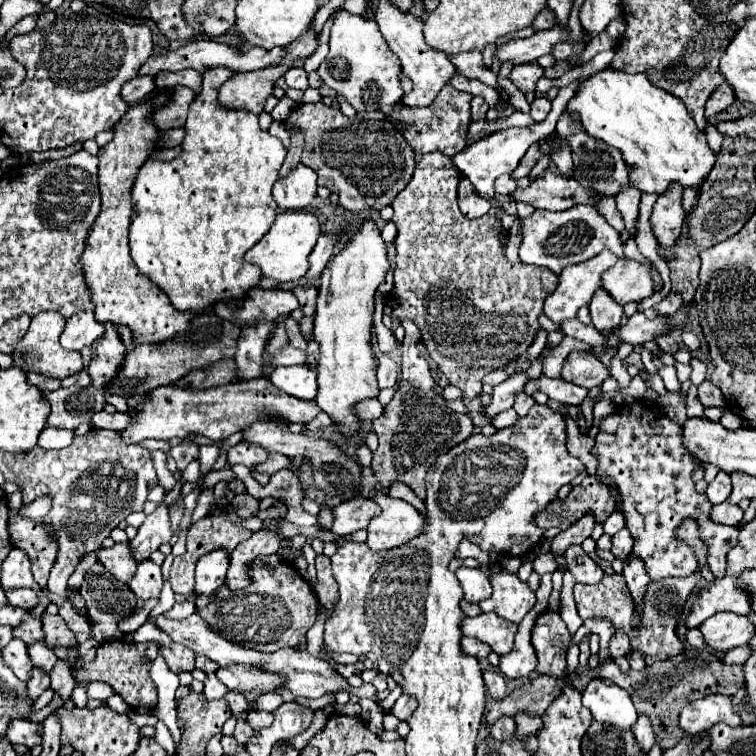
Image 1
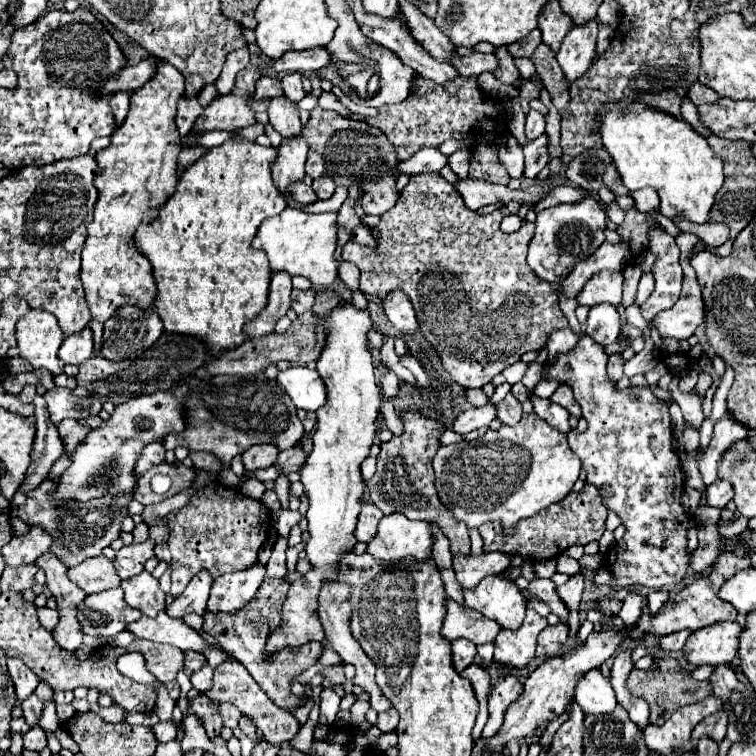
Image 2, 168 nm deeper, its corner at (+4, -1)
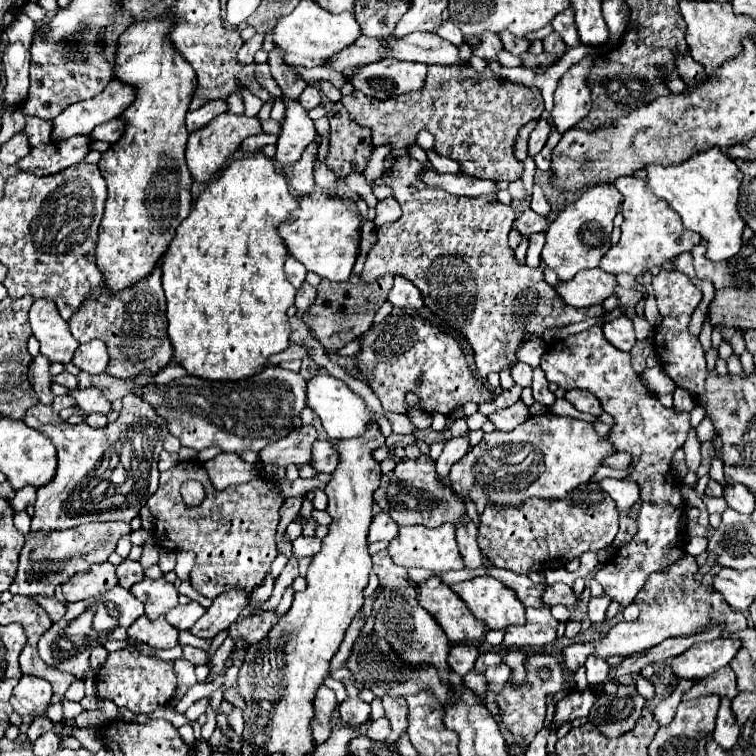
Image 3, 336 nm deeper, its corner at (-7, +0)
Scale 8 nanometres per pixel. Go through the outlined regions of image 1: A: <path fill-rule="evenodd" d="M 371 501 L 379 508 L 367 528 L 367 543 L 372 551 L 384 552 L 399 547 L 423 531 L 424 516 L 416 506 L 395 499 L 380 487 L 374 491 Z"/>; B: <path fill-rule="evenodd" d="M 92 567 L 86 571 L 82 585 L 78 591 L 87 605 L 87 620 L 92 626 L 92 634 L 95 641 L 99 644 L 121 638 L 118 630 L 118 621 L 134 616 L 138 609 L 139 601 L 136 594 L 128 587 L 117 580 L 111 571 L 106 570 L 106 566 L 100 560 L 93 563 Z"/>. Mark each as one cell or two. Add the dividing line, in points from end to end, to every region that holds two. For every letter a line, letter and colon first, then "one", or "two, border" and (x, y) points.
A: one
B: one

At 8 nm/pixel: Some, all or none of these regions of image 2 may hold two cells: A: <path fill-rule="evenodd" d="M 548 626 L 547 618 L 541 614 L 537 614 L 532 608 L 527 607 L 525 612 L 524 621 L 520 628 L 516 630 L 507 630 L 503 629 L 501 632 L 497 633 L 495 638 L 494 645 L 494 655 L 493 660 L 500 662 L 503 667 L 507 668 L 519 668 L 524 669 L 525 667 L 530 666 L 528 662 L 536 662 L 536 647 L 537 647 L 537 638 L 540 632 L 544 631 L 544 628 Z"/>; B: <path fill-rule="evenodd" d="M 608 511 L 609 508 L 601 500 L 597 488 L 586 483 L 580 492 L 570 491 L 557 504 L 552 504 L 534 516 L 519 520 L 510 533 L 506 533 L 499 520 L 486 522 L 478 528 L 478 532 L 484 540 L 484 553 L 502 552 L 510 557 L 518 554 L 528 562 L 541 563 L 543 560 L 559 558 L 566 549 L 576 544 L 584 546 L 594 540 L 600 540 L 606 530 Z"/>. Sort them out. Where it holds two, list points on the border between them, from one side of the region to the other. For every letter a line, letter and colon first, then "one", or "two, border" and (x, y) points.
A: one
B: one

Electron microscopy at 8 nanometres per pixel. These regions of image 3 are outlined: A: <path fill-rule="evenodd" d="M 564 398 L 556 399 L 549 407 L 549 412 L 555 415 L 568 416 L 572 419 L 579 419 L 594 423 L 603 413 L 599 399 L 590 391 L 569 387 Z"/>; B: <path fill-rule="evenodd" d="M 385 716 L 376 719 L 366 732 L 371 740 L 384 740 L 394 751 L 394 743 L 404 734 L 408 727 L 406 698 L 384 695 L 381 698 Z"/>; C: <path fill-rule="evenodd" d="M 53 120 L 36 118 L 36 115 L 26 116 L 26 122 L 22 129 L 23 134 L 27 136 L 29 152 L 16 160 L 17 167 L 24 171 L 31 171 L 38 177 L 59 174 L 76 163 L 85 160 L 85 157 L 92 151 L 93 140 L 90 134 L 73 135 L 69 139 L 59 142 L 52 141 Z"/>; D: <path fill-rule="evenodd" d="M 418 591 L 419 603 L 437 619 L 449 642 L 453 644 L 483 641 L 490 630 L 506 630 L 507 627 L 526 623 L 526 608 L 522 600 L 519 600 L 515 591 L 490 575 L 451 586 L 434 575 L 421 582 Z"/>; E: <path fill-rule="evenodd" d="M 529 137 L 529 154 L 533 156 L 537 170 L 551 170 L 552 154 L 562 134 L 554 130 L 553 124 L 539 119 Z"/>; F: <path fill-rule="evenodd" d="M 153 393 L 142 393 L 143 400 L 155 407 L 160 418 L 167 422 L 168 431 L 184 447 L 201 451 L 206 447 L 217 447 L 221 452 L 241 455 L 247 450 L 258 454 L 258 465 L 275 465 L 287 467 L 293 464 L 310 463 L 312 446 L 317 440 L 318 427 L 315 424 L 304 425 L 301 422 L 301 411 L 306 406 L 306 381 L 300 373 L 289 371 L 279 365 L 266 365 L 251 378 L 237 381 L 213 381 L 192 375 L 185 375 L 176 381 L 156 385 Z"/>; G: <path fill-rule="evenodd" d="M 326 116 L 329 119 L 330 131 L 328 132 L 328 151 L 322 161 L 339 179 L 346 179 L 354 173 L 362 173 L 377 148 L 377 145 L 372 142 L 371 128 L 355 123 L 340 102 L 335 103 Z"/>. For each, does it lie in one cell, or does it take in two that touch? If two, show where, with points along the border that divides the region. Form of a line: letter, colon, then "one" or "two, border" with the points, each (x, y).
A: two, border (564, 398), (578, 410), (589, 412), (596, 417)
B: two, border (385, 716), (389, 720), (391, 732), (383, 739)
C: one
D: two, border (450, 586), (471, 613), (490, 629)
E: two, border (553, 130), (547, 136), (538, 152), (533, 156)
F: two, border (302, 425), (296, 427), (283, 437), (270, 442), (258, 454)
G: one

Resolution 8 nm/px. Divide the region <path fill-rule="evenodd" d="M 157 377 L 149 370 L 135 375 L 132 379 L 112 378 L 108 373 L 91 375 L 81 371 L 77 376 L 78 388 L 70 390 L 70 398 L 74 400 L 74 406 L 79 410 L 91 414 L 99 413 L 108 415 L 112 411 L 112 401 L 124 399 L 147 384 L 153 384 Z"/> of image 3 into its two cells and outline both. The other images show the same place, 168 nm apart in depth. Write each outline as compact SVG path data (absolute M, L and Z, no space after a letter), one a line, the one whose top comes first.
M149 370L135 375L135 378L132 379L112 378L112 375L106 372L91 375L91 373L81 371L77 376L77 380L78 388L100 389L107 401L112 402L116 399L124 399L126 395L132 394L135 389L139 389L144 385L153 384L155 377L157 377L157 373L152 374Z
M75 388L70 391L70 398L74 400L74 406L85 413L99 413L107 416L112 411L112 403L107 401L100 389Z

